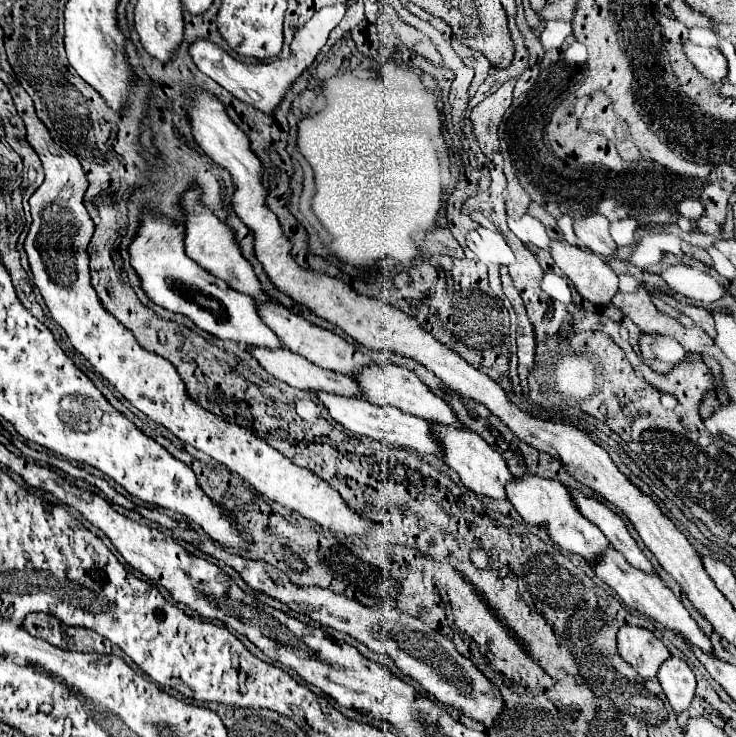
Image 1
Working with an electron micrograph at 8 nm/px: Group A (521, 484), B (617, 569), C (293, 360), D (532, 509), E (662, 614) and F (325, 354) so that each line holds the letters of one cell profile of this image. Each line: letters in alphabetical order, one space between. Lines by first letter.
A D
B E
C
F

